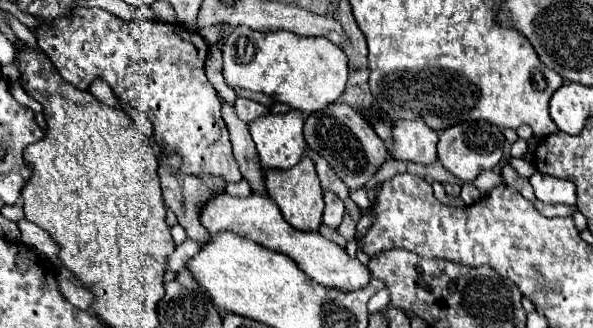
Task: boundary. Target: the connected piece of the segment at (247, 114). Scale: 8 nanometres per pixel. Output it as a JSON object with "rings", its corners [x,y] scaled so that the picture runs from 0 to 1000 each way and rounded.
{"rings":[[[400,293],[400,305],[396,305],[396,335],[400,335],[400,354],[403,354],[410,372],[423,372],[423,366],[433,366],[437,354],[454,348],[454,329],[440,323],[440,317],[430,311],[430,305],[406,299],[406,293]]]}

